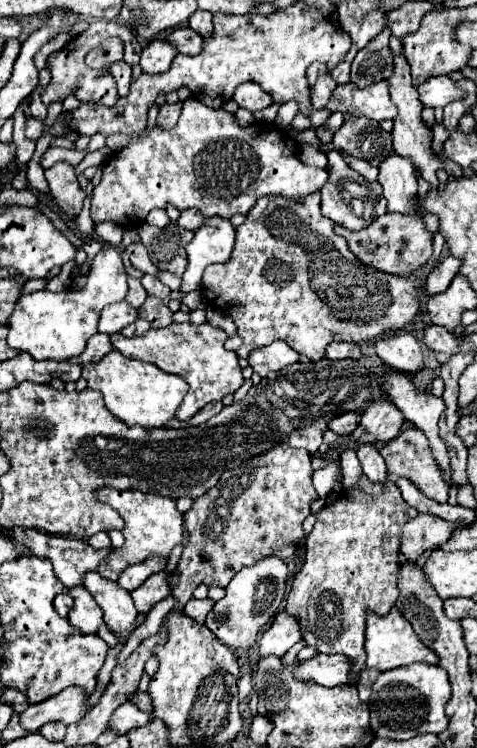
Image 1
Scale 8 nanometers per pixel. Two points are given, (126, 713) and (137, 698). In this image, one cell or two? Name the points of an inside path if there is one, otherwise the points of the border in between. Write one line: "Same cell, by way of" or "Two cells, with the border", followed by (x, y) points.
Two cells, with the border (128, 701), (131, 701), (133, 704), (135, 704), (137, 708), (142, 709), (143, 712), (148, 712), (151, 715)

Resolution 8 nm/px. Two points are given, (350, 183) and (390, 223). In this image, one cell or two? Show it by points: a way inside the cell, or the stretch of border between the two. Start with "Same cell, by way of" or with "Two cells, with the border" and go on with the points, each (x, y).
Two cells, with the border (336, 225), (340, 224), (340, 227), (359, 231), (367, 228), (369, 224), (372, 224), (372, 221), (378, 220), (379, 216), (384, 216), (387, 212)

